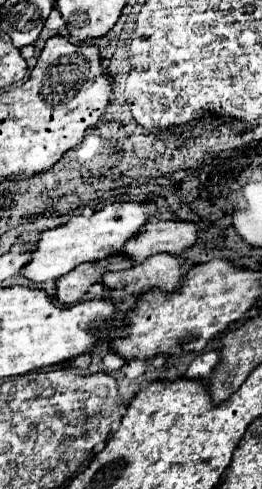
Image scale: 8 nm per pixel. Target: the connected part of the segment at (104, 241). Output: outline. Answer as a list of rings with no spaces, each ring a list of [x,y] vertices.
[[[153,202],[107,204],[101,212],[95,212],[89,218],[73,216],[69,220],[69,224],[41,232],[37,246],[33,248],[33,256],[27,262],[27,266],[21,270],[21,276],[35,282],[35,284],[41,284],[41,282],[47,282],[47,280],[57,280],[59,276],[71,272],[75,266],[79,266],[83,262],[97,262],[97,260],[103,260],[103,258],[115,254],[117,250],[123,248],[123,244],[129,238],[135,236],[135,232],[149,218],[155,216],[155,208],[157,206]]]

